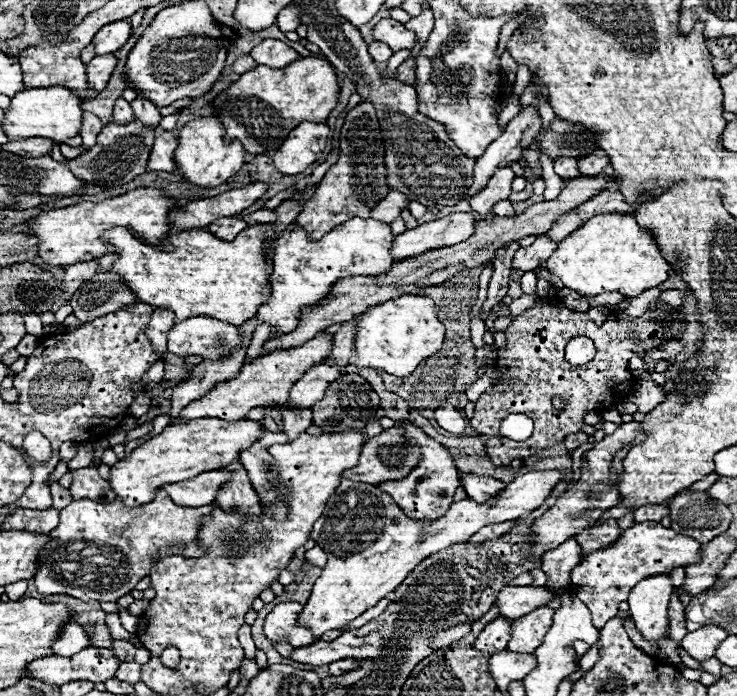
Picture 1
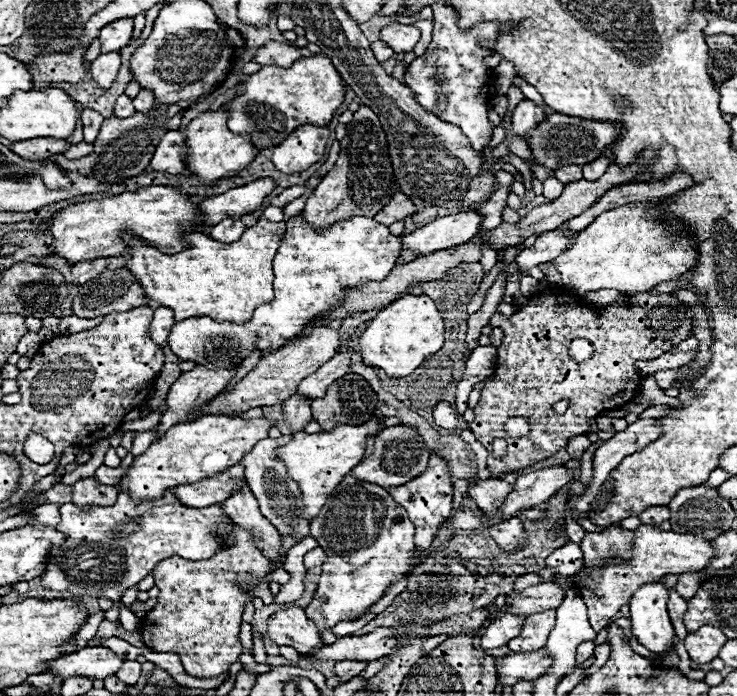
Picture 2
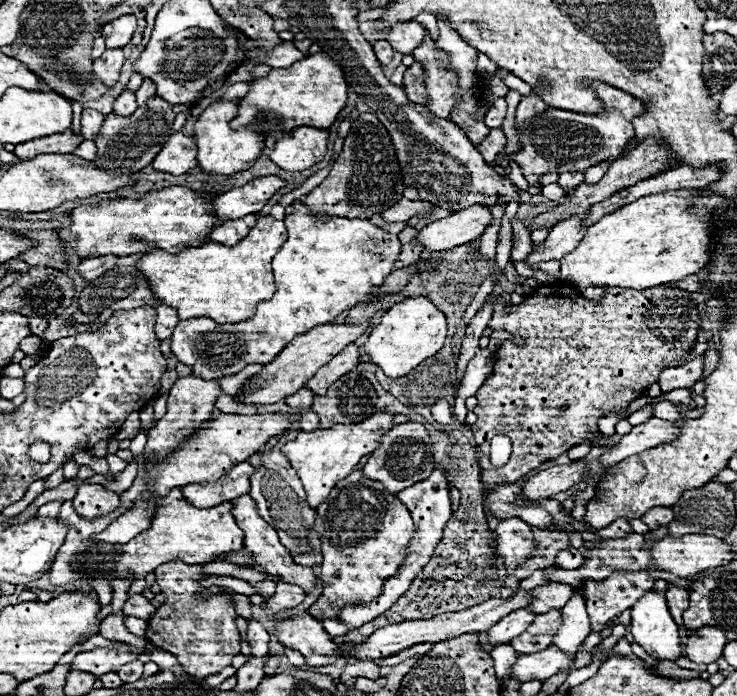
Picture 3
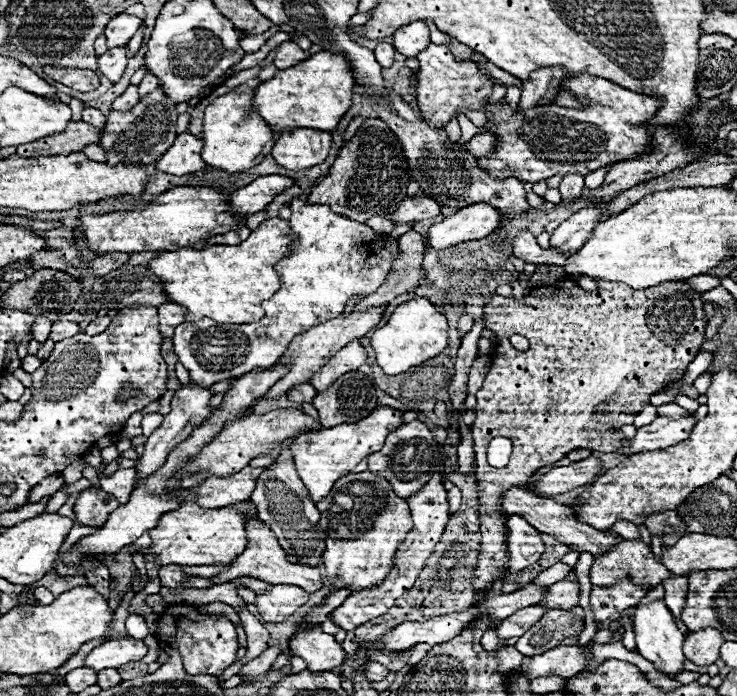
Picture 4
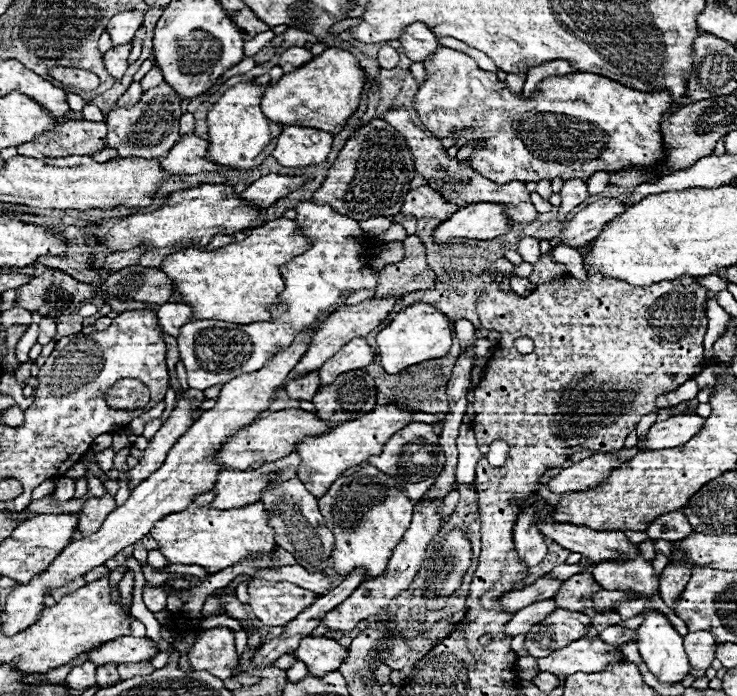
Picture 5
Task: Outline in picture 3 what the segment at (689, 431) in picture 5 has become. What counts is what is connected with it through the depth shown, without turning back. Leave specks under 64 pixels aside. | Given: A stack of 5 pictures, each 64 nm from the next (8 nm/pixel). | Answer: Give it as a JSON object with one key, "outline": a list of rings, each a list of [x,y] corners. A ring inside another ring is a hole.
{"outline":[[[652,418],[646,424],[638,424],[632,428],[630,434],[626,434],[616,446],[606,448],[606,454],[602,456],[602,466],[604,468],[612,468],[616,466],[622,458],[634,456],[646,448],[654,448],[658,444],[666,444],[672,442],[674,438],[678,438],[680,434],[680,426],[670,422],[670,420],[660,420],[660,418]]]}

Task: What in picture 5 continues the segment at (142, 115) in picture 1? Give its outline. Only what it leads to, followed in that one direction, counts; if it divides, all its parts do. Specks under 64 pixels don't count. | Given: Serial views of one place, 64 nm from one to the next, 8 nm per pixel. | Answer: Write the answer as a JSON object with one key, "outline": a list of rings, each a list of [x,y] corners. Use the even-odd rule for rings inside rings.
{"outline":[[[154,66],[154,68],[142,78],[142,90],[146,92],[146,90],[158,86],[162,80],[164,80],[164,78],[162,78],[162,70],[158,70],[158,66]]]}

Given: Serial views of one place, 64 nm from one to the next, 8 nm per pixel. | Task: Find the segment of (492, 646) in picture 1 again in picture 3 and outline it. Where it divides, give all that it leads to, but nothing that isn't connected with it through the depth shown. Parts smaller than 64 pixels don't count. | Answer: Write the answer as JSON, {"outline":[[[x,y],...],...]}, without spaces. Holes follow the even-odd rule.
{"outline":[[[518,609],[496,622],[488,630],[488,638],[492,644],[508,644],[510,640],[522,634],[533,622],[536,613],[527,609]]]}

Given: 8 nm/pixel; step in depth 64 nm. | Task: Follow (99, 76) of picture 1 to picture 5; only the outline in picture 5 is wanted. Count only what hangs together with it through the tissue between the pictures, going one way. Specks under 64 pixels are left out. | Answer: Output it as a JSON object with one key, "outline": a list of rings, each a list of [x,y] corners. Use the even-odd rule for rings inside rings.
{"outline":[[[132,42],[128,44],[122,44],[122,46],[114,46],[110,48],[106,54],[104,54],[104,64],[106,64],[106,70],[116,78],[120,80],[128,68],[128,54],[132,50]]]}

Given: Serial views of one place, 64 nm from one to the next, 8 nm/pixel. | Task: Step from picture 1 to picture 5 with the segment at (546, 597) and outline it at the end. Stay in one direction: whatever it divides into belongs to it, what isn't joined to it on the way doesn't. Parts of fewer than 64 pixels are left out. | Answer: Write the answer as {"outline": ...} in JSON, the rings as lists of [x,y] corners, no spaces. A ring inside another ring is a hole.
{"outline":[[[584,572],[584,574],[568,578],[560,586],[554,600],[558,608],[584,612],[586,608],[594,608],[594,602],[590,602],[594,590],[602,590],[602,588],[598,586],[598,582],[594,582],[594,576],[590,572]]]}

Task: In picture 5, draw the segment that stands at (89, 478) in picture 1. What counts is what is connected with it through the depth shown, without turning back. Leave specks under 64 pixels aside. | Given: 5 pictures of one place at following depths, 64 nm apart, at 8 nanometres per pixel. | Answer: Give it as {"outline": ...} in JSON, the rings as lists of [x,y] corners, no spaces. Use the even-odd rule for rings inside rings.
{"outline":[[[104,494],[102,498],[90,498],[84,502],[82,512],[78,514],[80,518],[80,536],[84,538],[86,534],[94,534],[94,530],[100,530],[104,518],[110,514],[110,510],[116,508],[116,502],[110,494]]]}

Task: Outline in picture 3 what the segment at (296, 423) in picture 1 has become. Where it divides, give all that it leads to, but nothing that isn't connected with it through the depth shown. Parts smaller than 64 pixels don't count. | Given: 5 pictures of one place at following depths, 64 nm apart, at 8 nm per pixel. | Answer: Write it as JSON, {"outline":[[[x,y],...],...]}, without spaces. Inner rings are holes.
{"outline":[[[300,388],[298,394],[290,394],[290,398],[286,398],[286,404],[292,408],[292,414],[296,414],[300,418],[300,414],[312,406],[314,394],[310,394],[310,390]]]}

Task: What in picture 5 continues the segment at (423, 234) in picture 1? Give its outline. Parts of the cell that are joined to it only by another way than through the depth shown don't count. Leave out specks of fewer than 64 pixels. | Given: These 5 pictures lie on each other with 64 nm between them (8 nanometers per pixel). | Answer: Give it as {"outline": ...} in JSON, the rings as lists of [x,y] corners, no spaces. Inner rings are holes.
{"outline":[[[496,202],[468,204],[458,210],[452,218],[442,222],[434,230],[434,240],[438,244],[450,238],[472,238],[472,240],[494,240],[512,230],[506,206]]]}

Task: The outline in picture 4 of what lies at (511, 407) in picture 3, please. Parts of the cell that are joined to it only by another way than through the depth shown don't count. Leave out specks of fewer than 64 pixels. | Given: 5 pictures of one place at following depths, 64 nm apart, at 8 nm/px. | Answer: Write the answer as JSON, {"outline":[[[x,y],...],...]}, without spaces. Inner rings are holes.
{"outline":[[[558,280],[554,282],[552,286],[540,286],[532,292],[556,292],[556,294],[528,294],[526,298],[504,298],[504,296],[498,296],[496,292],[492,292],[488,298],[486,298],[486,304],[484,304],[484,322],[486,322],[486,328],[494,330],[500,338],[496,350],[494,350],[494,358],[492,358],[492,366],[490,366],[490,372],[482,384],[482,388],[476,392],[476,406],[474,406],[474,412],[476,412],[476,422],[472,424],[472,436],[474,436],[474,448],[476,448],[476,480],[478,480],[478,494],[480,494],[480,534],[482,534],[482,550],[480,550],[480,558],[478,558],[478,566],[474,570],[474,590],[482,590],[482,594],[488,594],[488,590],[494,588],[494,584],[498,582],[504,582],[506,580],[506,570],[508,570],[508,560],[510,560],[510,552],[508,552],[508,546],[506,546],[506,522],[508,522],[508,514],[502,514],[502,494],[506,490],[510,490],[512,486],[518,486],[518,488],[524,488],[524,490],[530,490],[530,484],[532,484],[532,474],[536,474],[536,470],[540,470],[542,466],[548,466],[552,462],[558,462],[562,460],[564,456],[568,456],[568,452],[572,450],[580,450],[580,448],[586,448],[586,450],[596,450],[596,452],[618,452],[624,444],[624,438],[622,438],[622,432],[620,428],[626,426],[624,422],[620,422],[620,418],[624,414],[638,414],[642,412],[648,404],[650,404],[650,396],[652,394],[658,394],[662,392],[670,382],[678,382],[688,364],[700,354],[700,346],[702,346],[702,340],[704,340],[704,330],[706,330],[706,322],[704,322],[704,302],[702,302],[702,292],[696,292],[688,282],[662,282],[658,286],[652,286],[652,288],[646,288],[646,290],[634,290],[630,286],[622,286],[620,282],[598,282],[596,280],[596,290],[592,292],[586,292],[578,286],[576,280]],[[512,334],[522,334],[530,340],[530,350],[528,352],[518,352],[512,348],[510,344],[510,336]],[[494,436],[506,436],[512,440],[512,458],[508,462],[508,466],[504,468],[492,468],[488,466],[486,462],[486,446],[488,442],[494,438]]]}

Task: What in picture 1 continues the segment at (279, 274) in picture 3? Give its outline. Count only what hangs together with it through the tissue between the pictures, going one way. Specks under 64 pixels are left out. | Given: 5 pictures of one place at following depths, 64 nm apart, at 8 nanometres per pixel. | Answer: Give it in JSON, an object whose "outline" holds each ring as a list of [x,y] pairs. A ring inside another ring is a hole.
{"outline":[[[352,218],[324,234],[320,240],[310,240],[306,230],[292,222],[286,228],[286,234],[276,240],[272,260],[272,296],[260,306],[256,314],[258,324],[268,324],[268,338],[276,338],[282,332],[286,334],[286,330],[294,330],[294,326],[298,326],[298,314],[302,314],[302,306],[314,306],[314,302],[322,302],[322,298],[330,294],[330,286],[334,286],[334,282],[340,278],[382,276],[394,264],[394,258],[390,258],[390,246],[394,246],[394,238],[396,236],[392,234],[390,226],[374,218]],[[196,316],[188,318],[184,322],[174,324],[174,328],[168,332],[168,352],[178,356],[202,356],[204,360],[220,360],[226,358],[226,354],[232,354],[238,350],[242,340],[242,334],[238,334],[238,326],[226,324],[226,322],[214,322],[208,316]]]}

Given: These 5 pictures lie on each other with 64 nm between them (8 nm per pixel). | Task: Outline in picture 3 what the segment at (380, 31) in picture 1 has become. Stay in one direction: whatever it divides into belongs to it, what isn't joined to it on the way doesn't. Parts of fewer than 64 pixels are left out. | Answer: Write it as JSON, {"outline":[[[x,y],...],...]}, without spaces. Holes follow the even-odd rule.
{"outline":[[[418,22],[396,24],[394,28],[388,30],[388,42],[400,54],[412,54],[422,44],[424,36],[426,36],[426,30]]]}

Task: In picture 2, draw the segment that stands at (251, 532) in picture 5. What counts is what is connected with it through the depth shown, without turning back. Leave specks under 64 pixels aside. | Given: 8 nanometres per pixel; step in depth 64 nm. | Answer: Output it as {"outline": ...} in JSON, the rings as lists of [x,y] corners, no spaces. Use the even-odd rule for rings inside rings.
{"outline":[[[120,492],[114,506],[96,506],[94,510],[84,512],[82,508],[68,502],[62,504],[60,514],[62,520],[56,528],[66,534],[66,542],[48,558],[42,584],[48,590],[70,590],[74,596],[106,596],[116,602],[130,586],[146,578],[154,570],[154,566],[166,558],[182,556],[186,560],[198,562],[212,558],[216,550],[224,546],[234,546],[234,538],[230,534],[232,522],[222,504],[192,508],[178,500],[166,502],[166,498],[154,502],[134,502],[130,494]],[[128,518],[136,520],[140,524],[140,530],[130,538],[110,540],[106,536],[110,526]]]}

